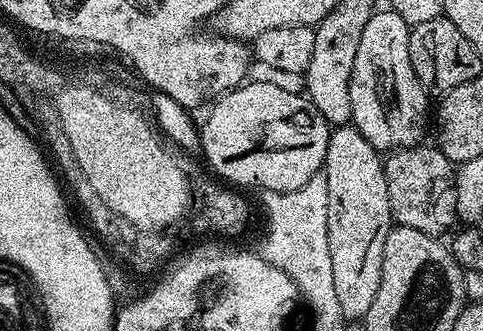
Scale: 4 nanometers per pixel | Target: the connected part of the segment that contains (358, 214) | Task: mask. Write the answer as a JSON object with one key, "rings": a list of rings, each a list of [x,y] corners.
{"rings":[[[352,124],[335,126],[328,140],[324,173],[328,180],[329,252],[333,278],[380,278],[384,242],[394,227],[383,157],[373,142]]]}

